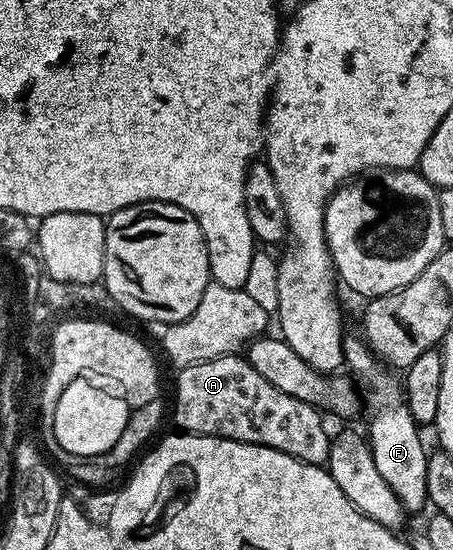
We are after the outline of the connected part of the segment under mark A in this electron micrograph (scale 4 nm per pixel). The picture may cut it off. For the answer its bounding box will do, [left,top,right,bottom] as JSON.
[176,356,330,466]

